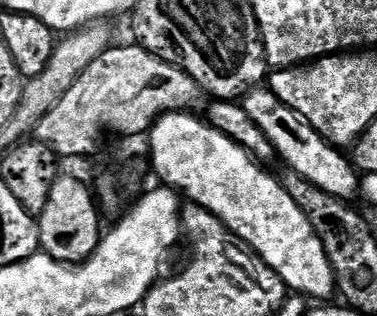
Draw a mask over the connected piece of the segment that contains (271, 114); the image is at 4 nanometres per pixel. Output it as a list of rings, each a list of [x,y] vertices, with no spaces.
[[[254,88],[244,95],[243,105],[247,116],[255,120],[255,124],[267,136],[267,140],[273,145],[276,157],[282,158],[288,169],[299,172],[311,184],[315,184],[323,192],[327,192],[332,198],[338,200],[349,200],[352,194],[356,195],[359,190],[359,174],[352,161],[345,158],[340,149],[329,145],[321,137],[311,124],[307,124],[279,96],[275,96],[268,88]]]

